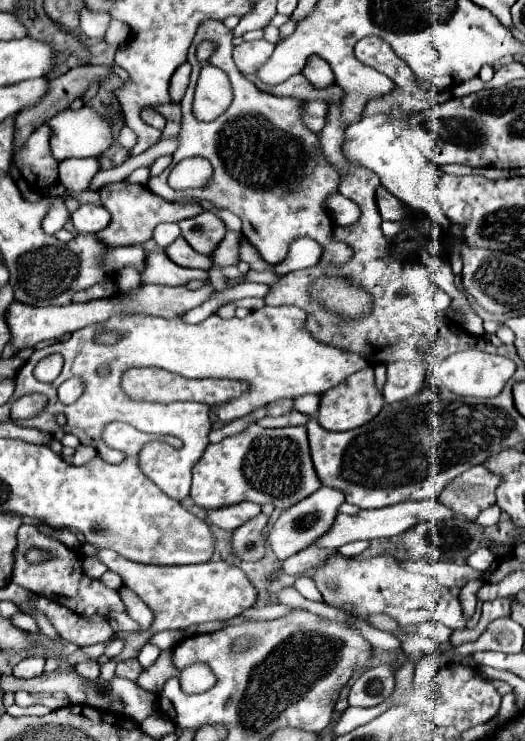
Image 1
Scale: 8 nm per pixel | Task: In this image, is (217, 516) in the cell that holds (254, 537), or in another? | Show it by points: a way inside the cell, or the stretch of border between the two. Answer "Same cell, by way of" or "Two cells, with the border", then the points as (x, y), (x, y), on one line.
Two cells, with the border (232, 532), (234, 532), (238, 527), (244, 525), (244, 523), (247, 523), (250, 519), (254, 519), (254, 517), (261, 515), (261, 512)

